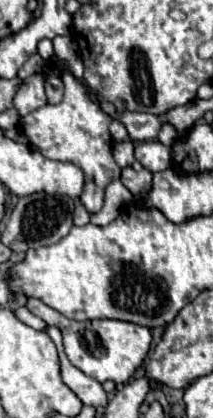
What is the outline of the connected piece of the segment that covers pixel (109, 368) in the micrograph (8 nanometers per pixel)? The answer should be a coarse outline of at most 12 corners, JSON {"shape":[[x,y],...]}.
{"shape":[[28,299],[56,325],[86,375],[124,385],[148,355],[148,327],[112,319],[74,323]]}

